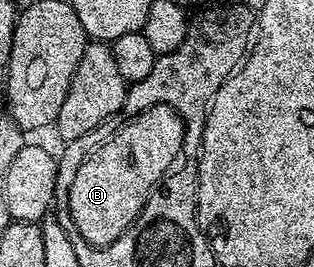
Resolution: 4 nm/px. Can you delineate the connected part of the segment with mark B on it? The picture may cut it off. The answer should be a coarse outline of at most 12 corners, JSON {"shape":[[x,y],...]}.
{"shape":[[155,102],[80,164],[69,221],[111,246],[179,161],[182,118]]}

